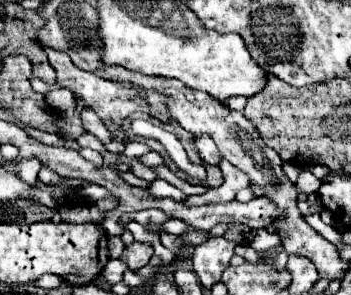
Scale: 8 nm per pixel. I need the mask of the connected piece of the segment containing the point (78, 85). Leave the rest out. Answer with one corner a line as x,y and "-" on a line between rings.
44,48
44,50
46,50
46,54
48,54
48,60
50,60
52,68
54,68
56,74
58,74
58,86
70,88
72,92
80,94
80,96
84,98
84,102
86,102
88,108
94,108
94,112
96,112
102,120
110,120
110,122
112,122
112,130
110,130
112,138
116,138
116,140
128,144
130,140
128,140
128,136
126,136
126,132
124,132
124,128
122,128
122,122
124,122
130,114
134,114
134,112
150,112
150,106
146,106
144,96
142,96
140,92
134,92
130,86
114,84
114,82
110,82
110,80
98,78
96,74
90,74
90,72
86,72
86,70
76,68
66,52
58,52
58,50
52,50
52,48

